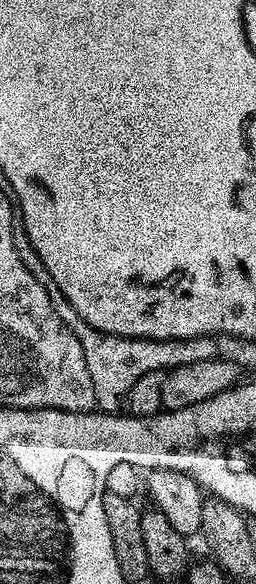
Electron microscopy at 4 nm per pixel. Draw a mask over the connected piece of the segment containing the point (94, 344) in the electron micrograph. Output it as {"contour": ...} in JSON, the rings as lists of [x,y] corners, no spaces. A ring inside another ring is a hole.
{"contour":[[[74,308],[60,309],[66,326],[79,338],[83,346],[83,358],[87,358],[87,370],[91,373],[91,386],[95,386],[97,408],[116,413],[126,403],[132,387],[151,371],[172,370],[182,364],[194,364],[196,360],[212,360],[218,355],[217,340],[200,336],[194,340],[132,340],[126,336],[108,336],[95,330],[83,320]]]}

